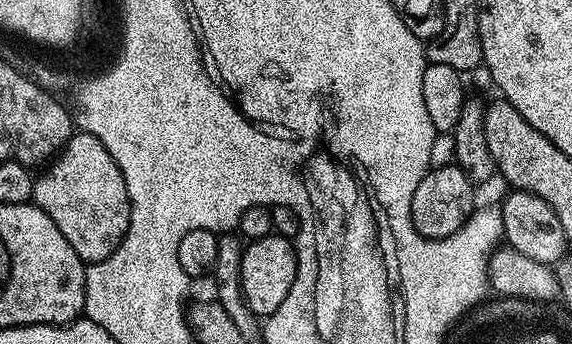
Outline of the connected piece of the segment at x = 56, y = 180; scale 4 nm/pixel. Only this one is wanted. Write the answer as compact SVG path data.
M80 130L71 135L46 169L48 170L43 175L40 174L35 179L33 203L53 220L83 262L103 262L120 245L130 227L130 197L121 168L100 144L100 140Z

